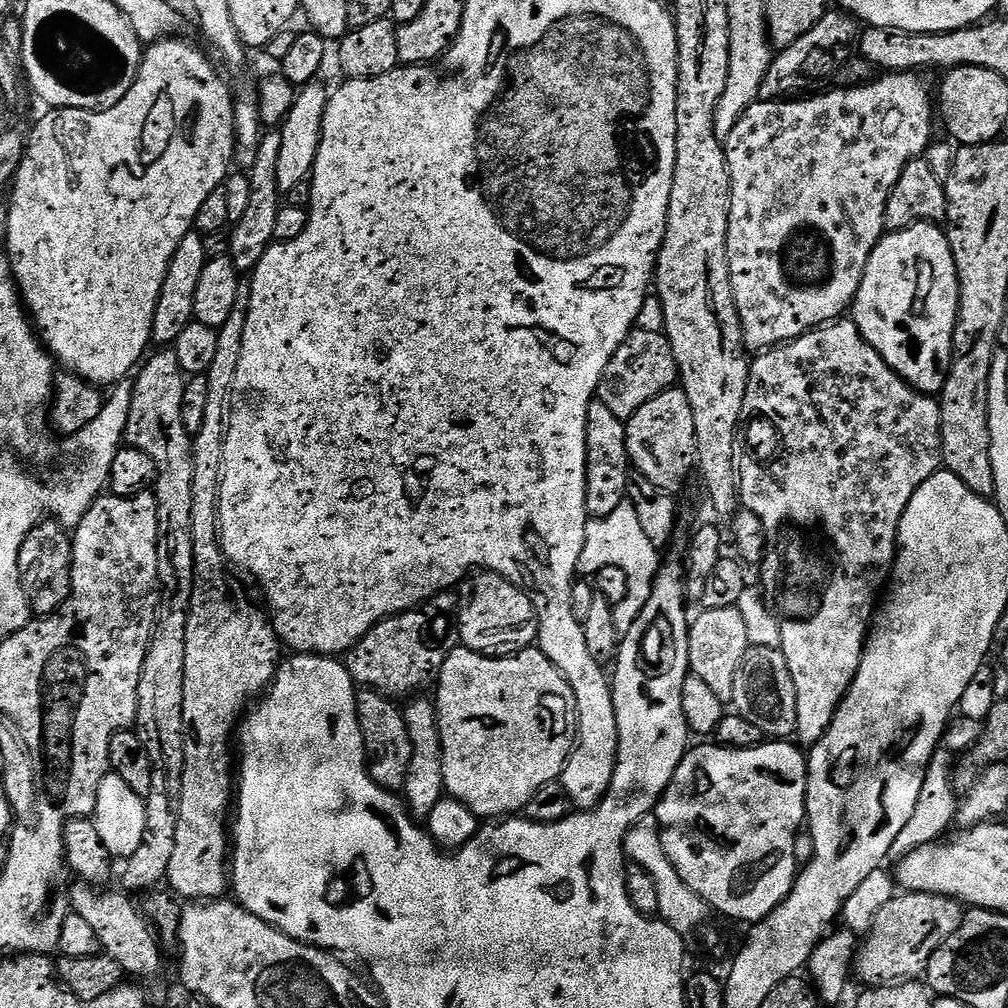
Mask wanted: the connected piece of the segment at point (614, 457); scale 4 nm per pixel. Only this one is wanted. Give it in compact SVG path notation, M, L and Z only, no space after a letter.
M593 398L586 410L586 510L592 520L601 520L626 500L626 482L630 465L626 450L625 421L603 404Z

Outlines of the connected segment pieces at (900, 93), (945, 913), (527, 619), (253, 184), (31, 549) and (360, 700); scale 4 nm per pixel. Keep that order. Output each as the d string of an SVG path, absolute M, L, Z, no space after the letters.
M889 72L887 74L877 75L866 84L857 84L855 88L846 88L836 86L833 92L824 92L821 96L812 96L809 100L792 100L796 98L781 98L778 100L766 100L757 102L749 106L742 114L742 118L738 118L738 122L734 126L734 130L730 130L730 134L722 142L724 146L724 157L726 158L726 166L730 176L730 210L728 211L728 233L726 234L726 250L728 251L728 265L730 266L730 274L732 275L732 289L734 290L734 302L738 310L738 318L742 326L742 334L744 335L744 346L749 353L759 354L767 352L769 348L775 348L782 344L788 344L792 340L796 340L799 336L805 336L807 332L814 328L821 327L826 324L833 323L845 315L851 309L856 295L858 294L858 286L862 282L862 274L866 270L866 262L870 258L870 254L874 250L874 246L880 241L880 237L885 235L884 231L884 215L886 214L886 202L890 198L890 194L894 190L894 186L898 186L898 178L902 178L902 170L906 166L910 166L910 162L921 159L933 143L932 137L932 116L934 120L934 96L928 93L928 88L924 85L923 75L913 72Z
M904 892L896 894L886 902L874 915L867 935L859 941L854 961L855 979L860 979L864 986L883 986L899 984L905 980L916 980L923 977L928 970L928 963L933 954L950 938L966 915L959 900L951 900L948 896L935 896L929 892Z
M477 571L459 585L458 640L471 652L496 654L501 650L526 648L537 643L539 630L540 621L528 593L496 572Z
M268 130L258 142L258 156L254 166L247 173L250 182L250 202L242 213L238 223L231 225L232 237L228 240L226 255L231 258L236 271L251 274L262 262L262 254L274 242L274 225L278 219L278 210L282 206L282 193L278 190L278 150L282 150L282 138L279 131Z
M48 519L32 528L30 534L23 540L19 551L18 570L22 582L23 594L33 615L48 616L56 612L64 604L72 587L72 543L69 533L59 522Z
M360 690L356 693L356 717L360 723L368 774L379 788L400 790L406 782L406 770L410 770L412 747L403 711L392 704L395 703L381 692Z

